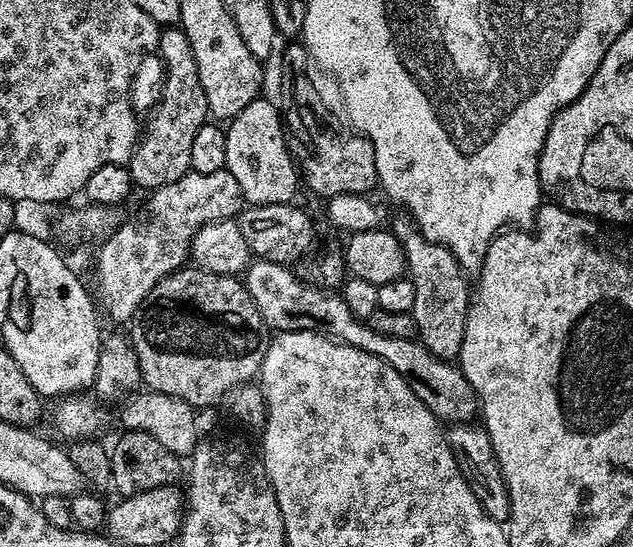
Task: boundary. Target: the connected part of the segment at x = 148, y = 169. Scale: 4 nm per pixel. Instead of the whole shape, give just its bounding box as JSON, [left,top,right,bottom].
[129,28,208,192]

